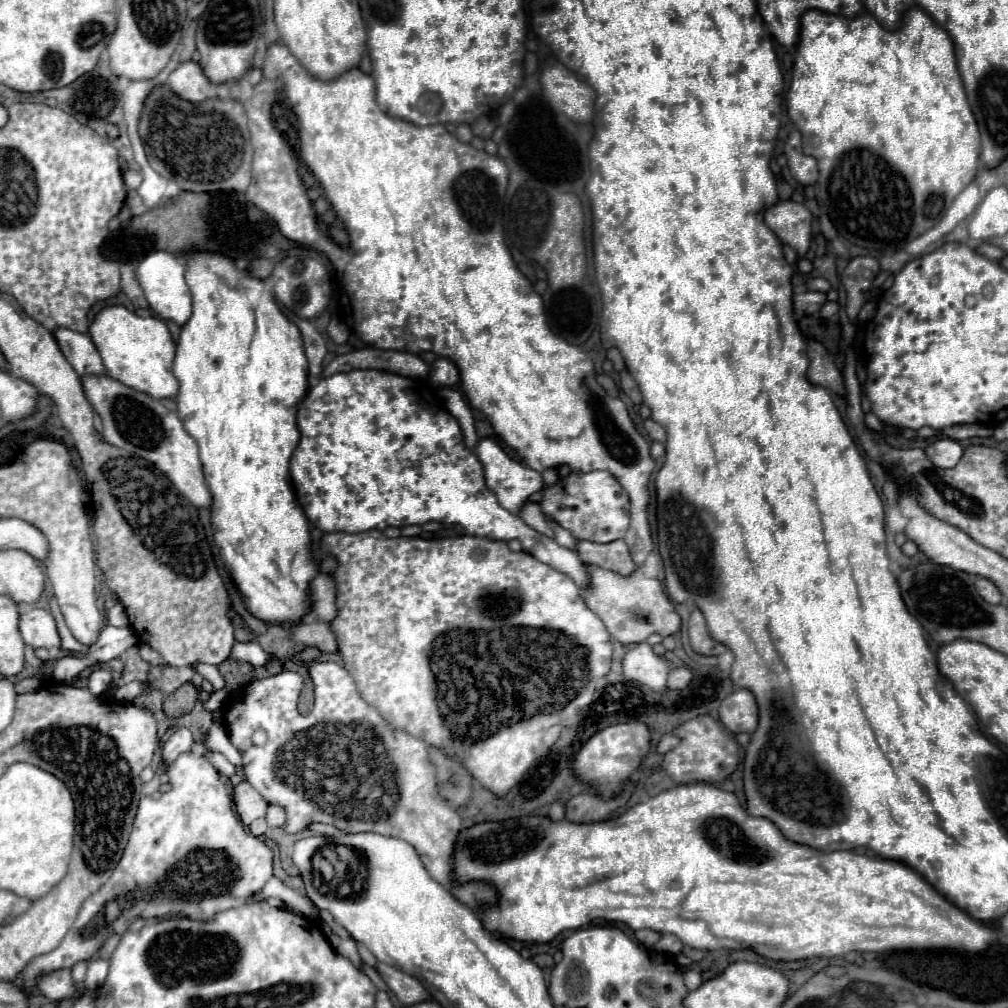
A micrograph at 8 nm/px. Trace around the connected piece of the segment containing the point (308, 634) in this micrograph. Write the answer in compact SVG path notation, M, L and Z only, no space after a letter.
M301 621L293 625L293 639L303 645L317 647L325 653L337 653L337 639L329 623L323 621Z

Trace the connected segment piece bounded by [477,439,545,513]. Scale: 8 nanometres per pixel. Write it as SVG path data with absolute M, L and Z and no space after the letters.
M481 439L479 445L477 445L477 457L479 461L483 463L483 469L485 469L485 481L487 485L493 489L493 493L497 495L497 501L511 513L519 513L523 503L527 501L529 495L537 493L539 489L545 487L543 483L543 477L541 473L529 469L527 465L523 463L517 463L515 459L511 459L495 439Z

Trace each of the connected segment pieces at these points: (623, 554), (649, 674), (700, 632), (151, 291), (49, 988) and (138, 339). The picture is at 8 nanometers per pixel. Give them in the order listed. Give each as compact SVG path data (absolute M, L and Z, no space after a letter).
M579 541L577 553L583 563L593 563L611 571L617 571L619 575L629 575L637 569L637 565L629 557L629 549L623 541L611 541L611 543L587 543Z
M639 643L633 645L623 659L623 675L631 681L639 681L657 693L667 691L669 663L665 657L653 653L651 645Z
M695 609L691 613L691 619L689 619L689 643L691 643L693 651L699 655L721 655L727 651L725 645L711 639L707 625L705 625L705 619L703 619L699 609Z
M167 251L151 253L139 263L137 279L139 279L139 285L145 293L149 307L157 313L157 317L167 319L167 321L175 321L179 327L187 323L187 319L191 317L191 293L189 293L189 287L185 281L183 259L179 259Z
M61 969L61 971L53 971L45 977L39 979L37 983L39 991L53 999L53 1001L61 1001L61 999L71 999L75 995L75 983L71 977L69 969Z
M105 305L89 323L89 337L99 351L109 377L131 389L147 393L153 399L177 395L177 379L173 375L175 343L161 319L139 317L123 305Z

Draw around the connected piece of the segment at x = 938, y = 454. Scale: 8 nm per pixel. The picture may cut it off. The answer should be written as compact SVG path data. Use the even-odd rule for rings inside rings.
M945 437L945 439L937 439L937 441L929 443L927 449L925 449L925 455L935 467L951 469L959 463L961 451L963 451L963 447L957 441Z

